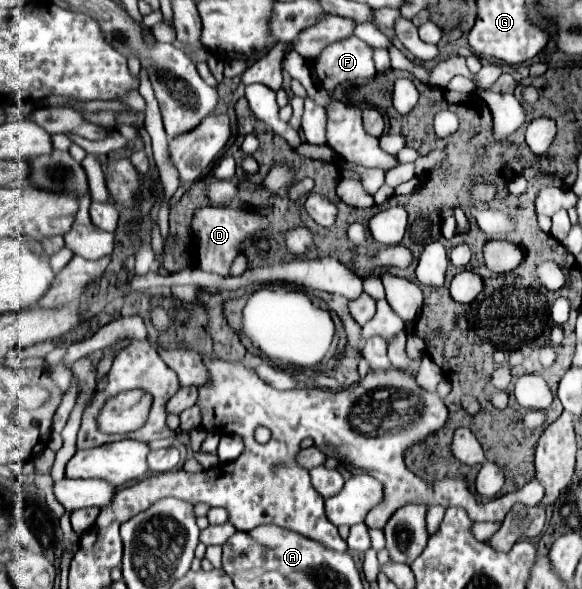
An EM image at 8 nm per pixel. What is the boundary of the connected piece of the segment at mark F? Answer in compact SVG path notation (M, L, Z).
M350 36L324 48L314 60L314 70L328 92L338 84L360 84L376 74L372 50L364 40Z

